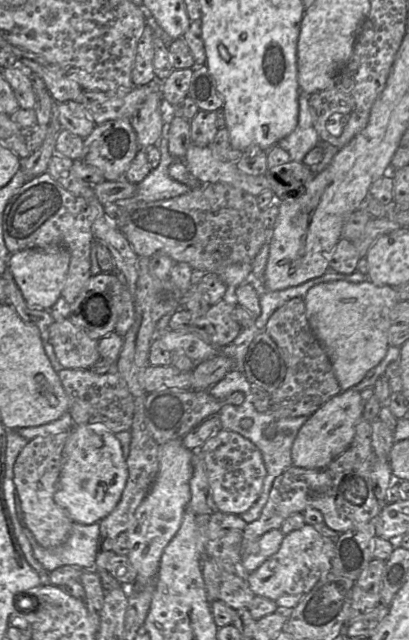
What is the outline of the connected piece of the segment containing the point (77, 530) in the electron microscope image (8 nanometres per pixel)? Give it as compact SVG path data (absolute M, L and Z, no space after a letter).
M16 492L16 507L19 522L23 532L33 548L35 559L42 567L51 572L62 566L76 565L83 569L95 569L100 538L100 522L90 525L73 523L68 539L57 547L44 548L38 544L33 533L28 530L24 522L24 513L19 495Z

